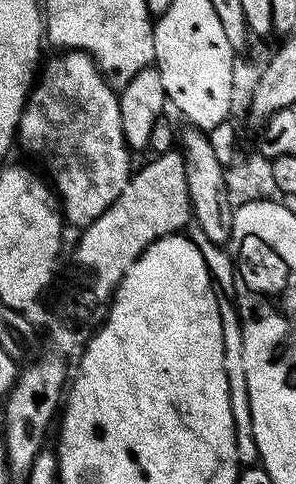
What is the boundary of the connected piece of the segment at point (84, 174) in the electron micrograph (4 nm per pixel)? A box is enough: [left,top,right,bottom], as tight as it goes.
[17,51,133,230]

